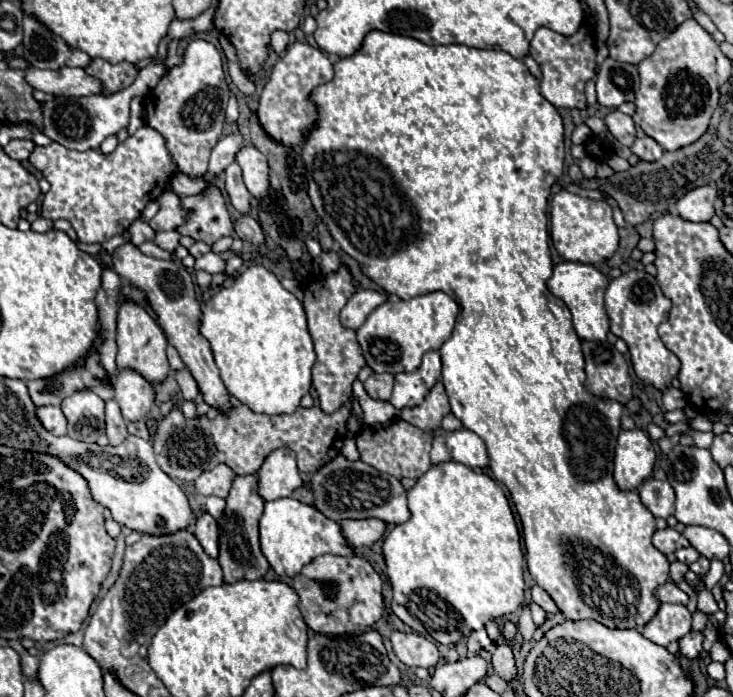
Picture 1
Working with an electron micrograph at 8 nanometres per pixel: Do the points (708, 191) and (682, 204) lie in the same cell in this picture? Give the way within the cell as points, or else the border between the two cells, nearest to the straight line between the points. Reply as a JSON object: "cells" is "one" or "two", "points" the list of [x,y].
{"cells":"one","points":[[695,196]]}

